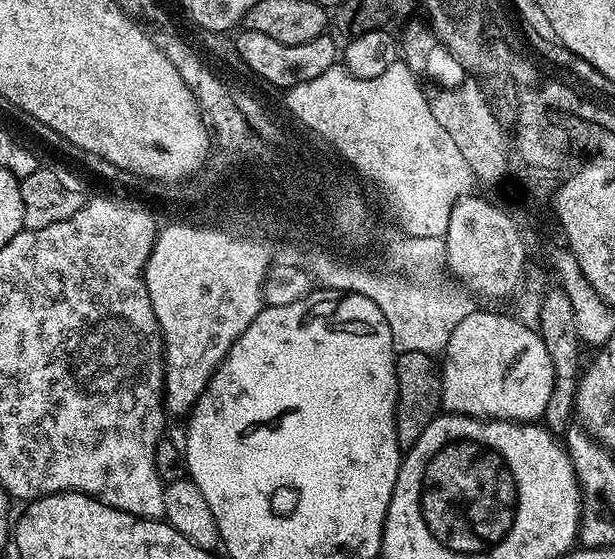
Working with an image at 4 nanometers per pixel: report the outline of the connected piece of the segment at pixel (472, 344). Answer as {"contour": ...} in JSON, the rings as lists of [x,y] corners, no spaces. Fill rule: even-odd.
{"contour":[[[478,311],[463,319],[447,343],[441,371],[441,407],[446,413],[499,421],[540,422],[553,390],[553,364],[540,332],[505,313]]]}

